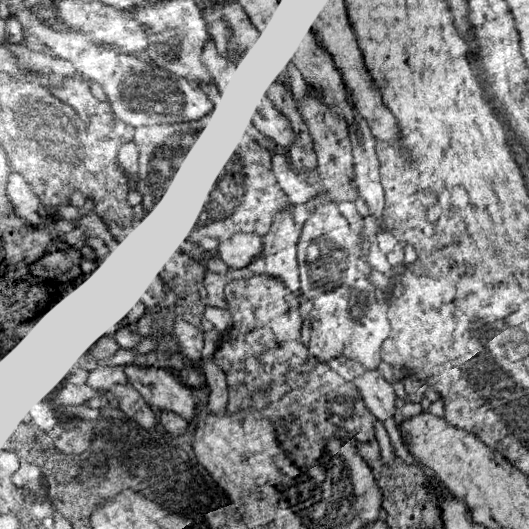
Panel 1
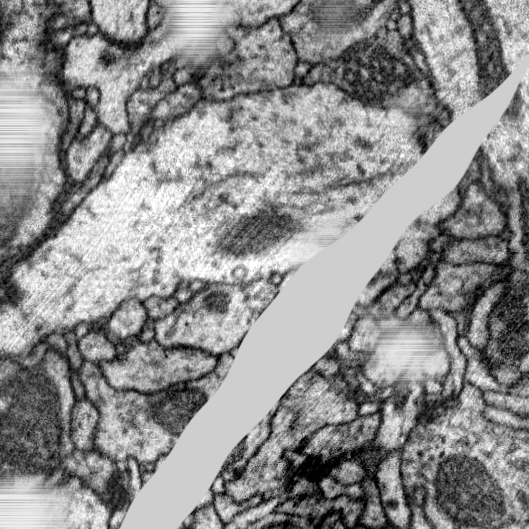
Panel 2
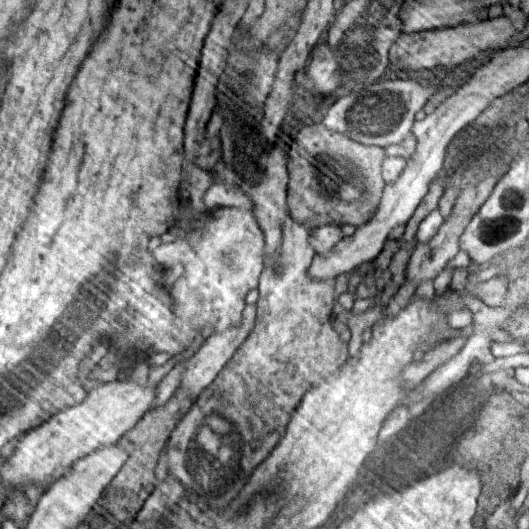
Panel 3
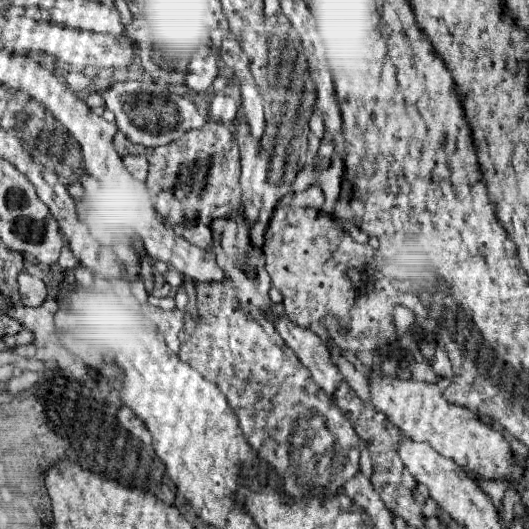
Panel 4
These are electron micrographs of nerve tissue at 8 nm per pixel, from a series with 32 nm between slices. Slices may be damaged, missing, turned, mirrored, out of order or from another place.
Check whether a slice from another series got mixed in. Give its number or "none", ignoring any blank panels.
2

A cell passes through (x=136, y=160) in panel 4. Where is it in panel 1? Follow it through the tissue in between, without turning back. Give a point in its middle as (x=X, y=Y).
(x=126, y=159)

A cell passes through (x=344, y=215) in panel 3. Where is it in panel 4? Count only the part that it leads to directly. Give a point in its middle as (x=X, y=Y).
(x=197, y=178)

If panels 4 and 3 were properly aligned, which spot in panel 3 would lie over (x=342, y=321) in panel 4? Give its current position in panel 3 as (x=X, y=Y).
(x=186, y=321)

